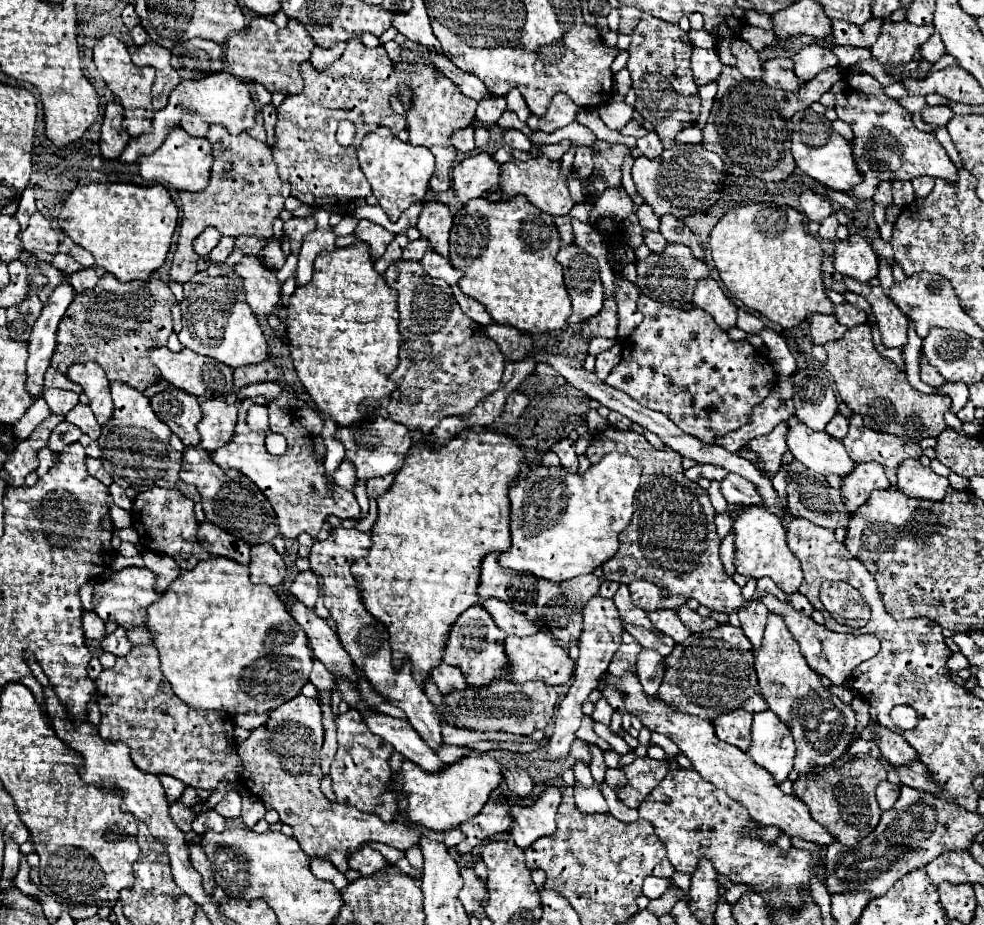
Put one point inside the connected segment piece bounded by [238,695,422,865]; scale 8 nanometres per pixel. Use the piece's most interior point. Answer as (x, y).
(281, 758)

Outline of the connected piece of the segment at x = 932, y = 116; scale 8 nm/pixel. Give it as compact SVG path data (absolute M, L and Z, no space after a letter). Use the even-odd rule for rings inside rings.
M940 105L940 107L926 107L926 109L922 111L924 121L932 123L932 125L934 125L934 129L936 129L936 127L940 127L940 125L946 125L946 123L950 121L950 117L952 117L952 115L954 115L954 113L952 113L952 109L950 109L950 107L946 107L946 105Z

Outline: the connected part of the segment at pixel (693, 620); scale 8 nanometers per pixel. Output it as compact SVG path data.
M680 607L680 609L676 609L676 613L682 619L682 623L686 627L690 627L694 633L700 633L700 631L706 631L706 629L714 629L718 625L716 619L712 619L712 617L700 617L696 611L692 611L688 607Z

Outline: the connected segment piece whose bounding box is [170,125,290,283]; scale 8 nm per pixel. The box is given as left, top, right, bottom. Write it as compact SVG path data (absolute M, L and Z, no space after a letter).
M210 125L208 141L212 145L212 173L210 183L204 191L180 191L180 233L178 247L174 251L170 279L178 283L190 281L196 273L198 255L192 249L192 241L204 227L216 227L222 235L254 235L254 237L272 237L272 221L278 217L284 201L290 197L290 183L282 181L272 151L266 143L256 141L246 131L240 135L230 135L222 125Z

